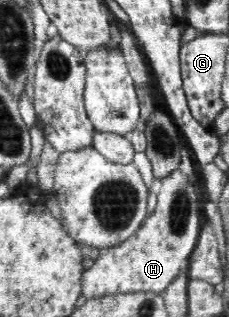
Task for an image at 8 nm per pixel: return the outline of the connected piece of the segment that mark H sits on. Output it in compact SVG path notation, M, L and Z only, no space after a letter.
M175 169L158 182L160 191L150 219L143 222L135 236L117 247L109 247L107 254L99 256L95 264L81 274L81 296L94 299L116 293L163 292L171 282L188 271L191 255L201 234L201 216L204 208L197 204L201 192L197 192Z

